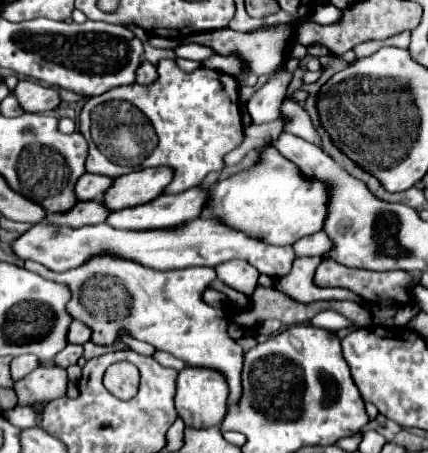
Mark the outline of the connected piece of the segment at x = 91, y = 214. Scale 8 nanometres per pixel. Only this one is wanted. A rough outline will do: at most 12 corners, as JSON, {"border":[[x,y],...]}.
{"border":[[78,201],[74,209],[48,213],[46,223],[84,227],[104,223],[110,209],[100,201]]}

